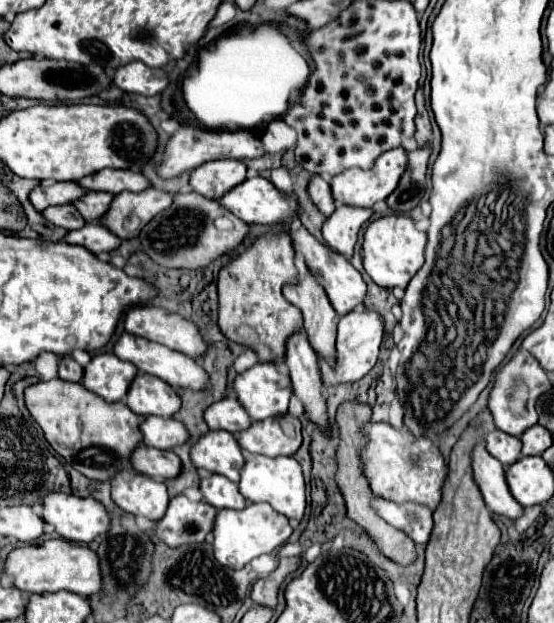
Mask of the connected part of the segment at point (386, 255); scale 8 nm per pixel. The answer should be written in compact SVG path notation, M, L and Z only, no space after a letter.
M390 214L382 216L368 224L364 232L362 244L362 262L368 276L382 288L406 288L410 278L424 264L424 248L426 248L426 232L418 230L414 220L406 214Z

